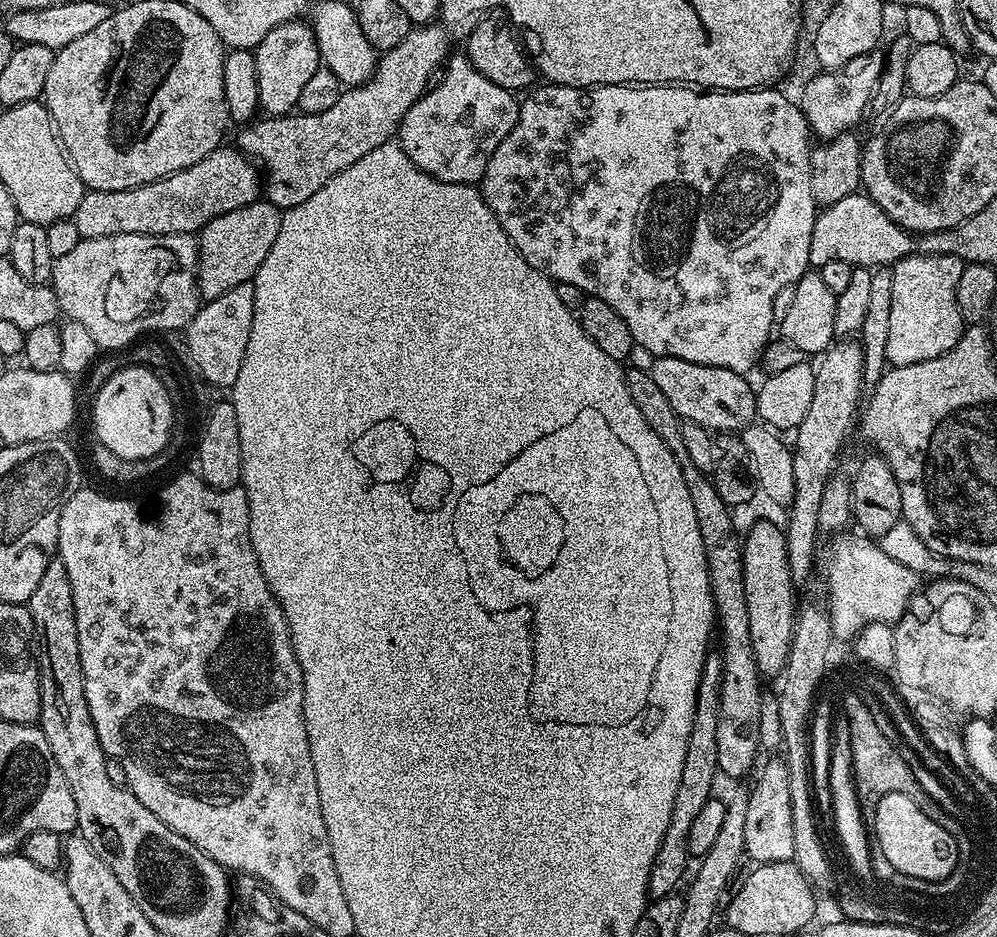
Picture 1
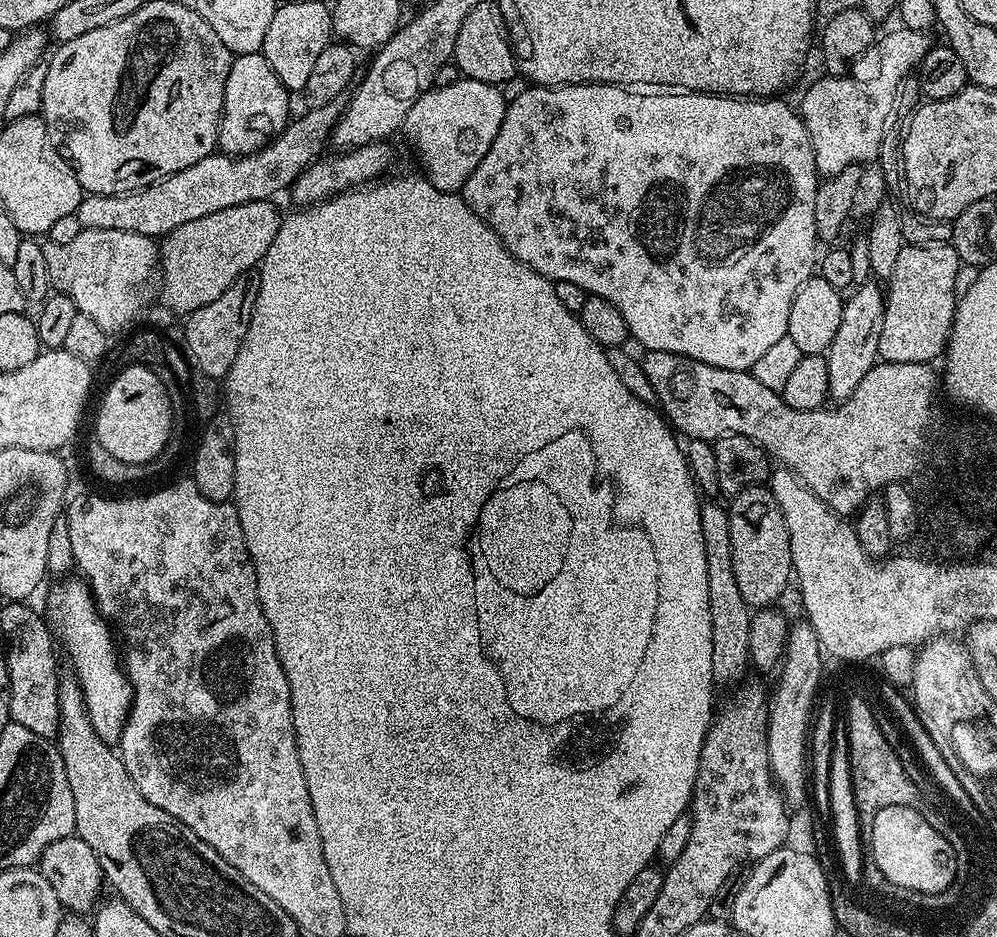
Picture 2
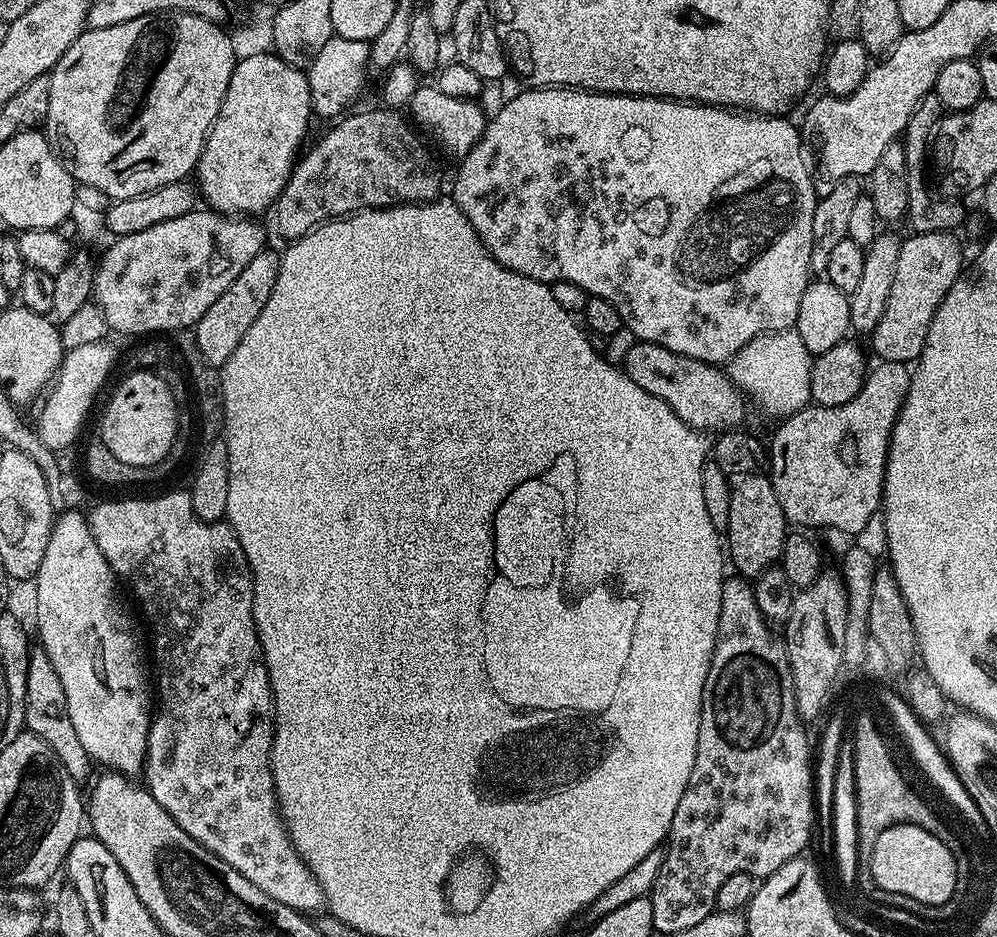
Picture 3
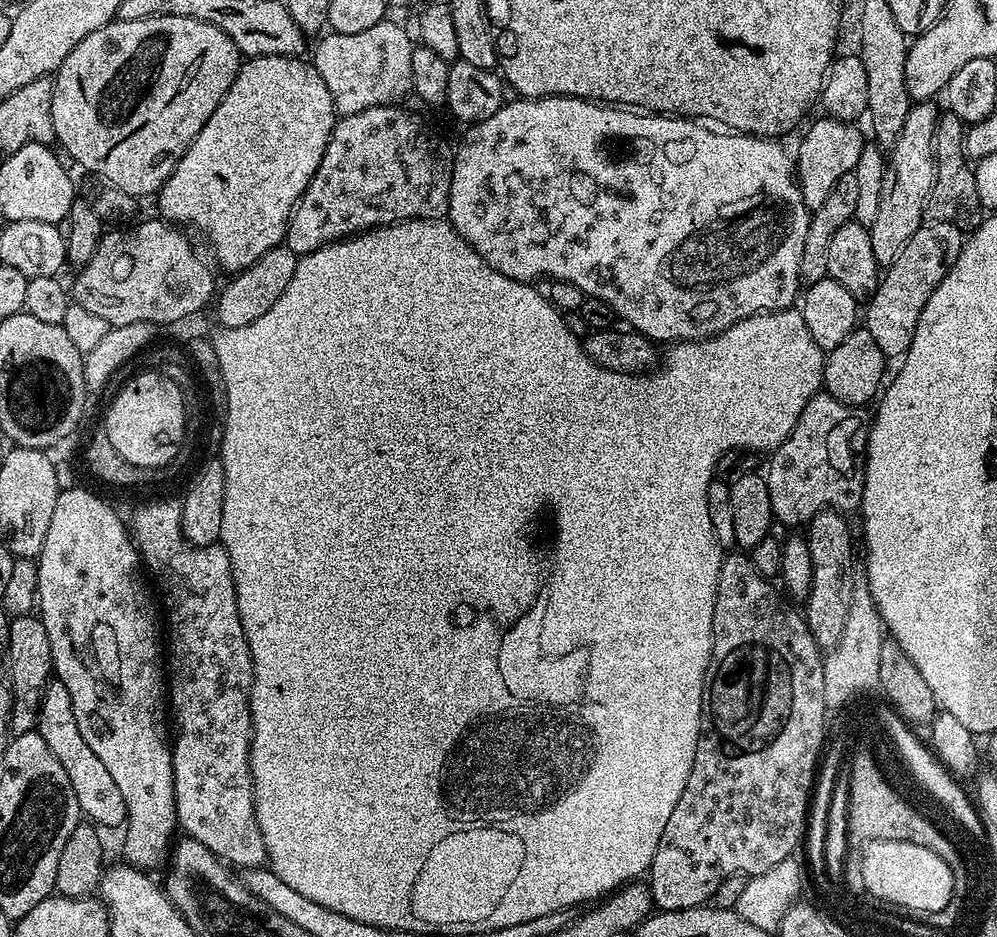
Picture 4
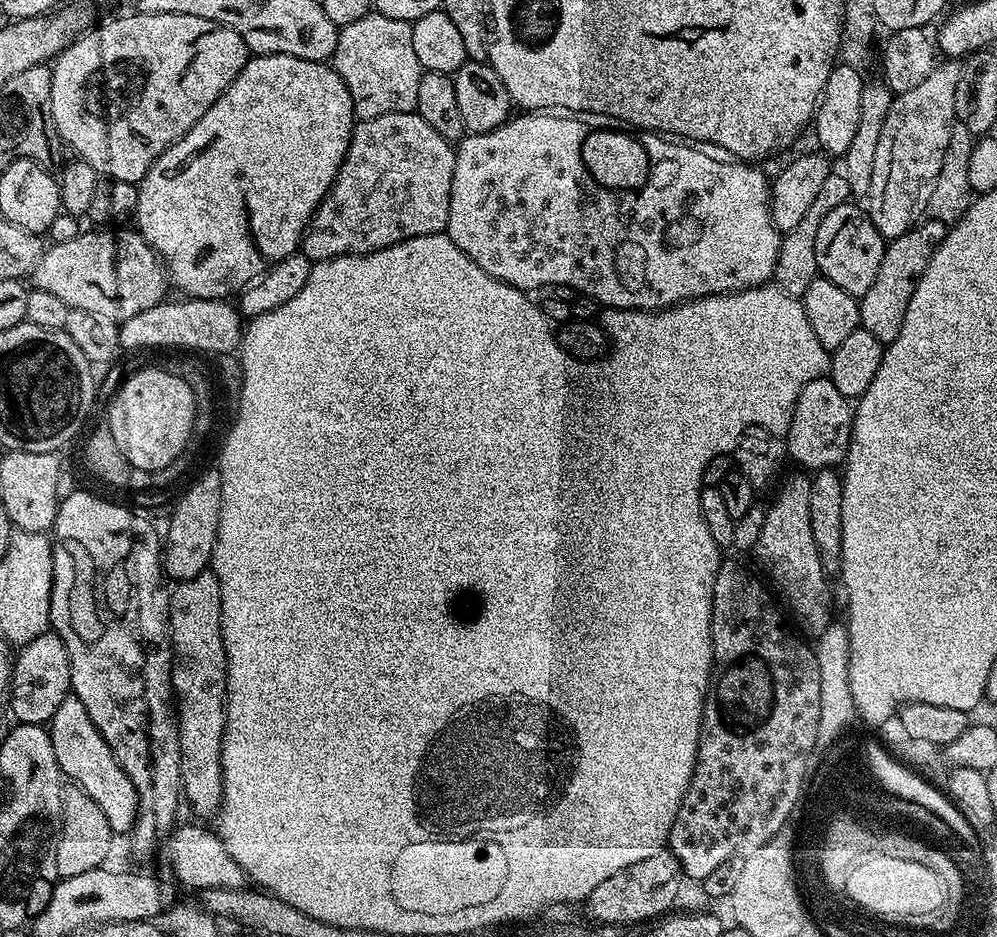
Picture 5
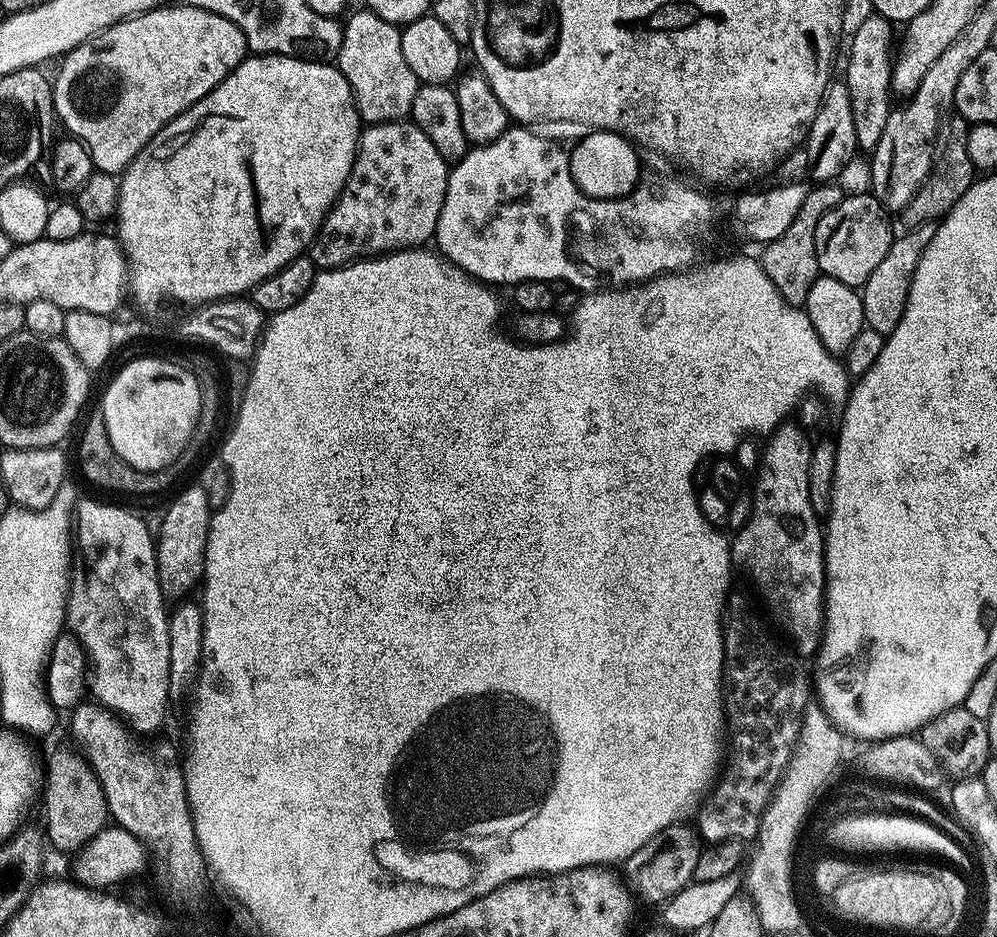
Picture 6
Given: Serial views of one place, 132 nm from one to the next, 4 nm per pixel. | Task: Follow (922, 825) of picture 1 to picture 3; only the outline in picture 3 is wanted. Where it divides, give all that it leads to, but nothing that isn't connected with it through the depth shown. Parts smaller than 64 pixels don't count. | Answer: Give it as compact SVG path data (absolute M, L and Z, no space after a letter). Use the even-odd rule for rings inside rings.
M894 825L890 832L882 830L874 842L872 868L876 879L884 887L919 897L920 900L943 901L952 889L953 864L948 851L944 851L937 840L917 827L898 828Z

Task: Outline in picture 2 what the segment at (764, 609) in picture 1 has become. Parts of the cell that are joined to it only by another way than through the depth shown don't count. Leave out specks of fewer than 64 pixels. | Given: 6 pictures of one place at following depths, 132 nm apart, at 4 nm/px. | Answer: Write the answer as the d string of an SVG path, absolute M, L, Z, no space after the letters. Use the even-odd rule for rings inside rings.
M764 486L747 488L731 497L726 509L729 516L730 550L739 593L752 610L775 605L775 600L787 590L788 580L790 584L794 573L790 534L774 494Z

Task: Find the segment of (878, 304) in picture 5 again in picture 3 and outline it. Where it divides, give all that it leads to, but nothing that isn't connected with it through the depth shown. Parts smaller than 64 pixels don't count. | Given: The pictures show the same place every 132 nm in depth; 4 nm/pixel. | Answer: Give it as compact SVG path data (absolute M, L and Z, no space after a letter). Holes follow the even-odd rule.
M916 232L901 243L898 270L894 270L894 286L890 286L886 310L882 310L882 318L878 318L878 326L870 334L872 348L881 361L908 364L920 359L930 322L934 322L934 314L950 286L962 274L965 260L954 237L952 232Z

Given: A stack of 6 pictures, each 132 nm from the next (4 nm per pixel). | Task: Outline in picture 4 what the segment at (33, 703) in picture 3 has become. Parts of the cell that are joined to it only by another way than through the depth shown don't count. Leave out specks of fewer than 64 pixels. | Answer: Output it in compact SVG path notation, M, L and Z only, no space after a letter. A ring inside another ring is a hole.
M52 682L44 689L44 695L40 697L38 731L44 737L46 746L50 746L50 754L62 762L66 778L70 778L70 786L74 786L74 798L78 798L81 813L101 829L119 829L128 815L126 802L114 778L110 778L110 770L106 770L102 758L98 758L98 754L86 746L86 738L82 738L82 730L78 730L78 722L74 718L74 702L70 702L70 690L66 690L66 686Z

